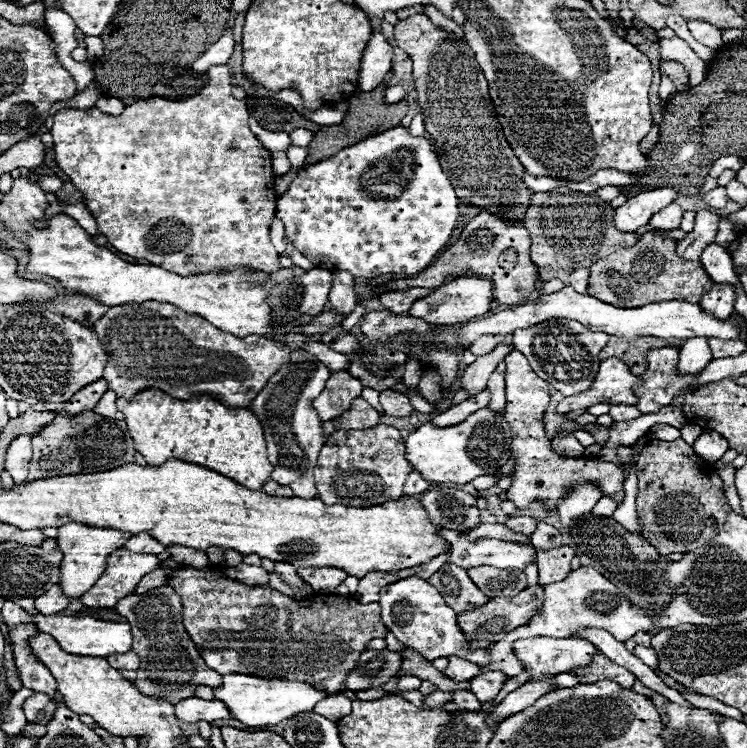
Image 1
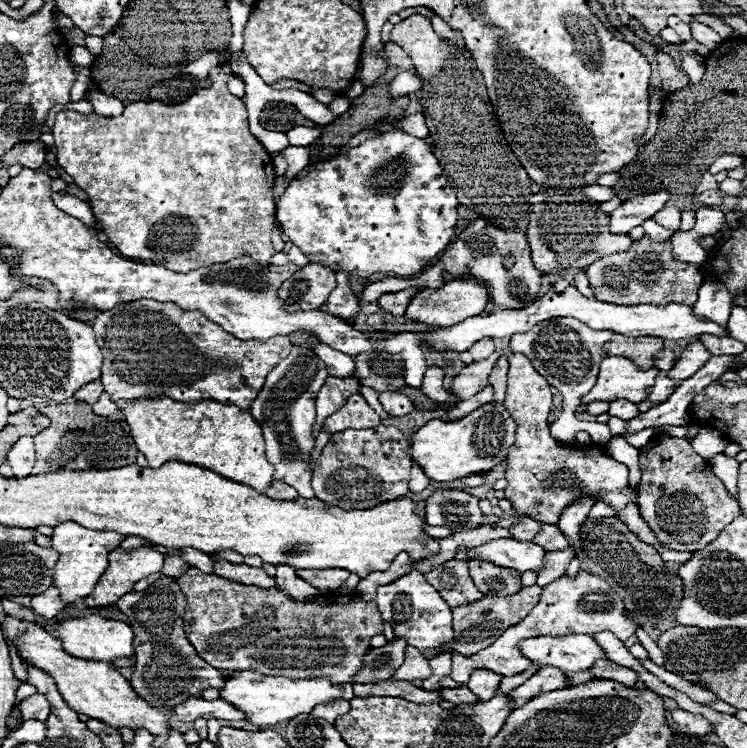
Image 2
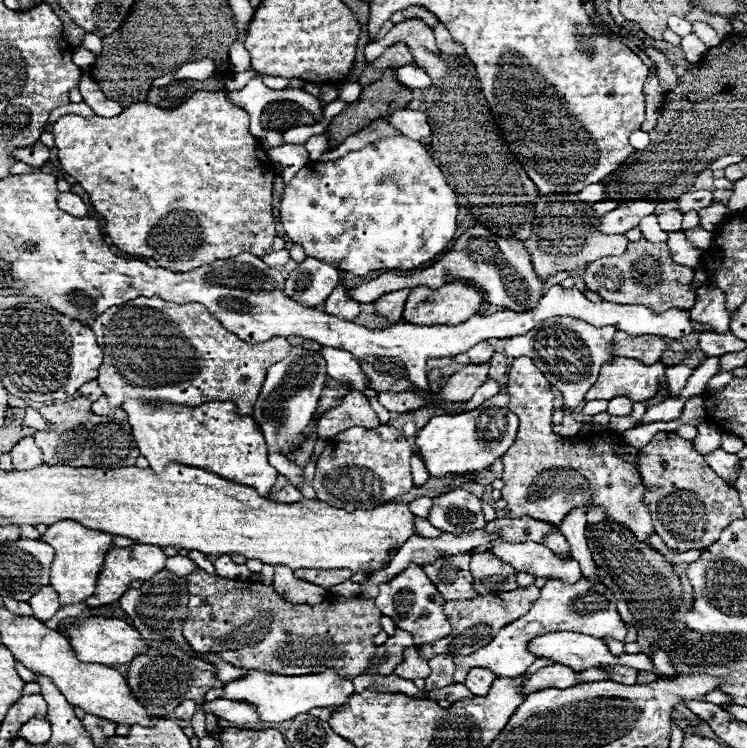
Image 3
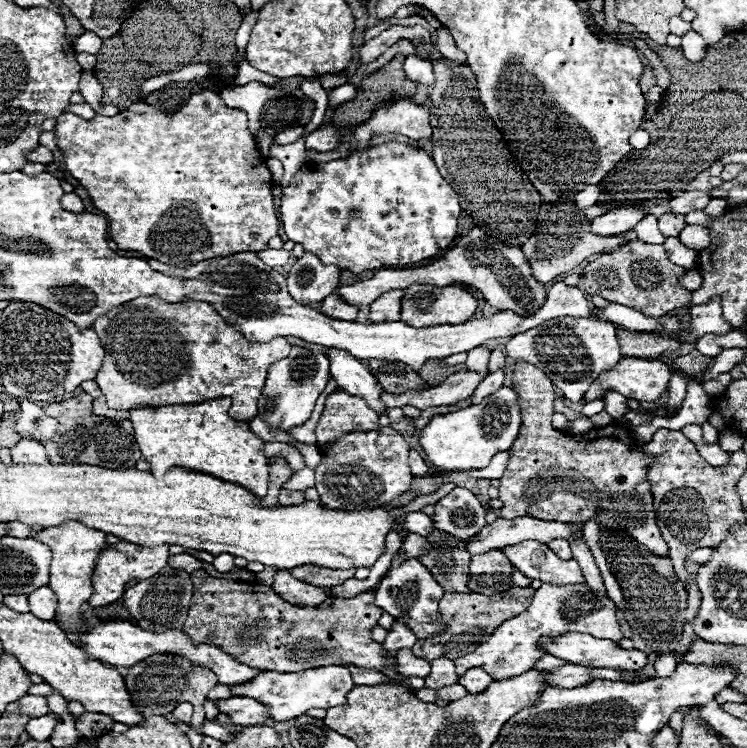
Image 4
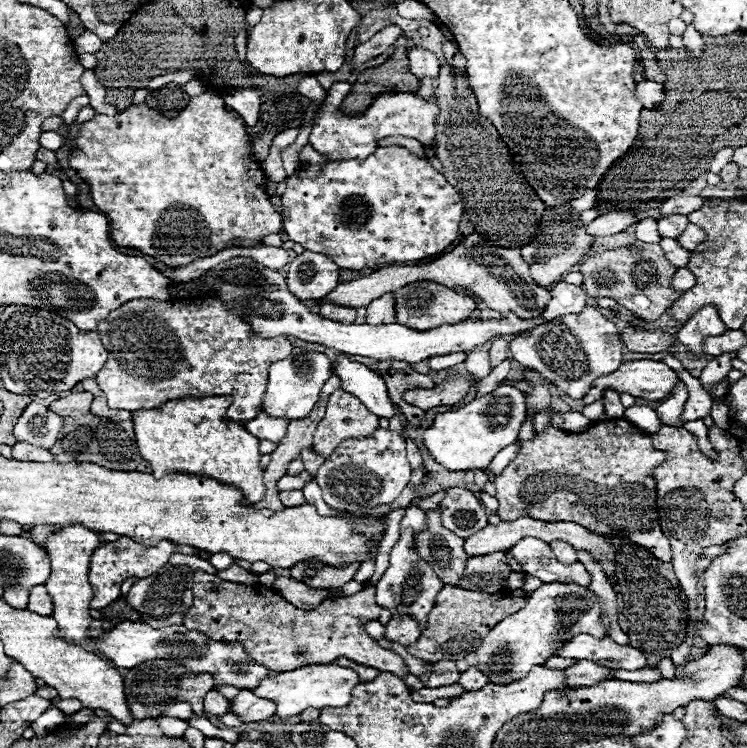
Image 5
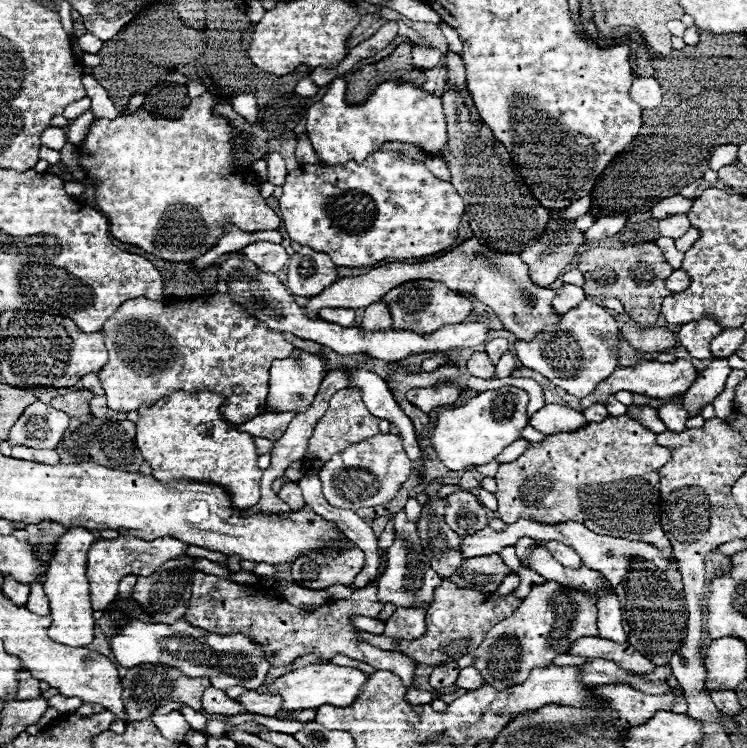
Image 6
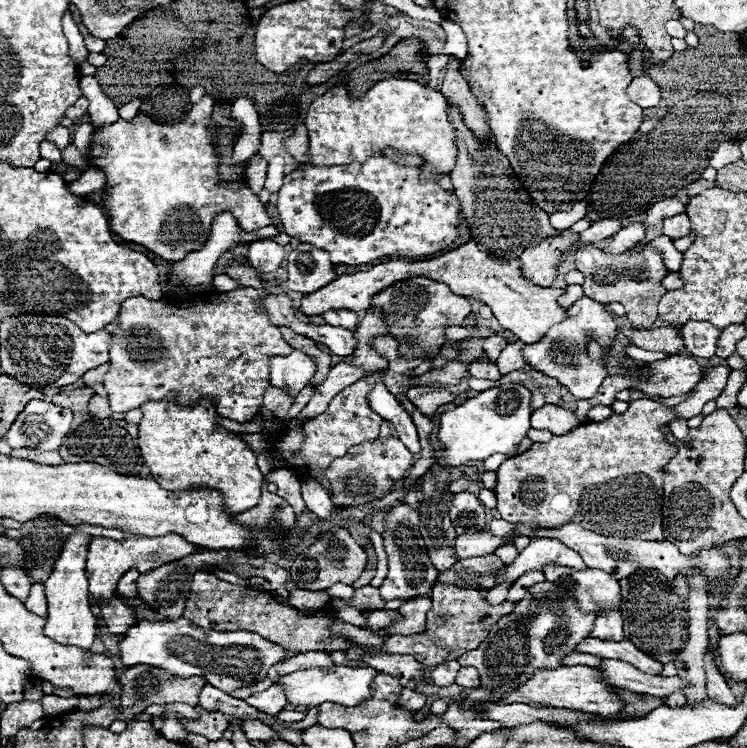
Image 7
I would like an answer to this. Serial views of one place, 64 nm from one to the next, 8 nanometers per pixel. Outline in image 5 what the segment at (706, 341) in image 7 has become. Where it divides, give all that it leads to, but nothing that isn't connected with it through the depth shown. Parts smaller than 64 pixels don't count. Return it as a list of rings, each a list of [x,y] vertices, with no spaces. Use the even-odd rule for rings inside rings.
[[[704,306],[700,308],[678,332],[678,342],[688,346],[690,352],[694,354],[704,354],[702,352],[702,340],[706,336],[718,336],[724,334],[728,328],[726,324],[720,320],[718,308],[716,306]]]

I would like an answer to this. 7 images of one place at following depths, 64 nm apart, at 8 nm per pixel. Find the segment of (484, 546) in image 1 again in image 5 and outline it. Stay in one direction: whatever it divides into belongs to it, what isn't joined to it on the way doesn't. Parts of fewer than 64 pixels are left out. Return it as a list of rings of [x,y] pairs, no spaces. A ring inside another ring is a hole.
[[[522,538],[508,552],[514,556],[522,572],[540,578],[542,582],[564,582],[580,586],[590,584],[590,574],[580,562],[576,564],[558,562],[550,546],[538,538]]]

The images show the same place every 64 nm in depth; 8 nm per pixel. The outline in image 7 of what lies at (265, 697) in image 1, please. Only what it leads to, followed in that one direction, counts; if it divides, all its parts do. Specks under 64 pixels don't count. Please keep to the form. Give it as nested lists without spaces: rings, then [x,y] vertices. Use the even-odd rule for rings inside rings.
[[[328,666],[328,668],[306,668],[278,678],[284,684],[290,706],[318,706],[322,702],[334,702],[342,706],[358,706],[372,696],[370,684],[376,676],[374,668],[350,668],[350,666]]]

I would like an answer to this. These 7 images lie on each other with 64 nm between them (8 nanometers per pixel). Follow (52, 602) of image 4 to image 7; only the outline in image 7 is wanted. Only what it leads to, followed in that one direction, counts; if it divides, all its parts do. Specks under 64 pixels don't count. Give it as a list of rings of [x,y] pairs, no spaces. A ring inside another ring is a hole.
[[[34,584],[32,586],[32,590],[30,590],[30,596],[28,596],[28,600],[24,602],[26,604],[26,608],[30,610],[30,612],[34,612],[34,614],[38,614],[38,616],[46,616],[48,614],[48,610],[46,610],[46,596],[44,596],[44,584]]]

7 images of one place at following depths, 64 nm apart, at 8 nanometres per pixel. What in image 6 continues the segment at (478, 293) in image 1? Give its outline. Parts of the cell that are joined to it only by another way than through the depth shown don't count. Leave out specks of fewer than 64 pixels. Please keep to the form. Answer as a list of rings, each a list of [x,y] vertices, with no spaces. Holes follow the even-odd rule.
[[[414,280],[400,284],[394,290],[390,290],[382,300],[390,306],[392,326],[416,334],[430,334],[446,324],[464,322],[472,312],[472,302],[466,296],[460,296],[454,290],[448,290],[442,282],[432,280]]]

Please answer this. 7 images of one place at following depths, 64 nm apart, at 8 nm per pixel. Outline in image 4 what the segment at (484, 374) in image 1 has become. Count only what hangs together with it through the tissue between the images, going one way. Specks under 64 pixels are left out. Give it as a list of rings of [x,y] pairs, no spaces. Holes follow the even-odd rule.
[[[464,370],[464,372],[450,374],[436,388],[408,390],[408,392],[404,392],[400,396],[392,396],[392,394],[384,392],[382,402],[384,402],[386,408],[416,406],[416,408],[424,410],[424,408],[430,408],[430,406],[450,406],[450,404],[456,404],[460,400],[470,398],[482,378],[484,378],[484,374],[478,374],[478,372],[472,372],[472,370]]]

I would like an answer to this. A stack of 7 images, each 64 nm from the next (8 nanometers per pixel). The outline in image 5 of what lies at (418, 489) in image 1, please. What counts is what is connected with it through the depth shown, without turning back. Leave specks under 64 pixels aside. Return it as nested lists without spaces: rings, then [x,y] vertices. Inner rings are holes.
[[[406,440],[406,448],[408,448],[408,460],[410,460],[412,470],[420,470],[422,468],[422,456],[420,456],[416,444],[412,440]]]

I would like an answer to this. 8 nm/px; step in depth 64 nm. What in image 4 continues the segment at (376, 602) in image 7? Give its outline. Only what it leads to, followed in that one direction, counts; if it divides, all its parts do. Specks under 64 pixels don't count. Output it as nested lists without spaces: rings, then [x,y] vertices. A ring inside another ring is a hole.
[[[202,568],[192,572],[190,578],[194,584],[194,594],[188,618],[184,622],[184,632],[190,636],[194,644],[216,644],[220,650],[236,650],[228,654],[236,660],[242,660],[242,664],[250,664],[258,670],[272,668],[274,672],[302,672],[308,668],[320,668],[330,664],[354,664],[364,670],[396,670],[396,664],[388,662],[382,644],[372,640],[372,628],[378,624],[378,618],[382,616],[382,608],[374,606],[372,592],[362,592],[354,598],[330,596],[316,608],[304,608],[288,604],[270,586],[212,578]],[[250,646],[254,646],[254,652],[244,652]]]

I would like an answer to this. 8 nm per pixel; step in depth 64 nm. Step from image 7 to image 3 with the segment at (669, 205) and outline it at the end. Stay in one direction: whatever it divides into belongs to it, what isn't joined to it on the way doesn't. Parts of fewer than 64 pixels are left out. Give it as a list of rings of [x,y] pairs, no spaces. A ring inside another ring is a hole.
[[[698,190],[698,192],[686,192],[678,198],[678,204],[680,204],[680,212],[688,212],[688,210],[700,210],[708,204],[714,202],[714,196],[712,192],[708,190]]]

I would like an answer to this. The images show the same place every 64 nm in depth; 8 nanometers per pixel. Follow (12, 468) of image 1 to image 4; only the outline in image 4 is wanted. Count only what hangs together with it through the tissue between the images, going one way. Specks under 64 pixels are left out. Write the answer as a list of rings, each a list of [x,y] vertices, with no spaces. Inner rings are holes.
[[[24,438],[10,452],[14,464],[46,464],[48,462],[44,446],[36,440]]]

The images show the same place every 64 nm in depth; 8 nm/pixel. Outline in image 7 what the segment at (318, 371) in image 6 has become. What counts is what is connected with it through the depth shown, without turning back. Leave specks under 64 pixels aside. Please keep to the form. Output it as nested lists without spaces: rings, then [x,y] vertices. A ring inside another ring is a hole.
[[[294,350],[290,356],[274,356],[270,360],[270,384],[288,390],[292,398],[296,398],[302,388],[312,386],[314,374],[316,362],[300,350]]]

